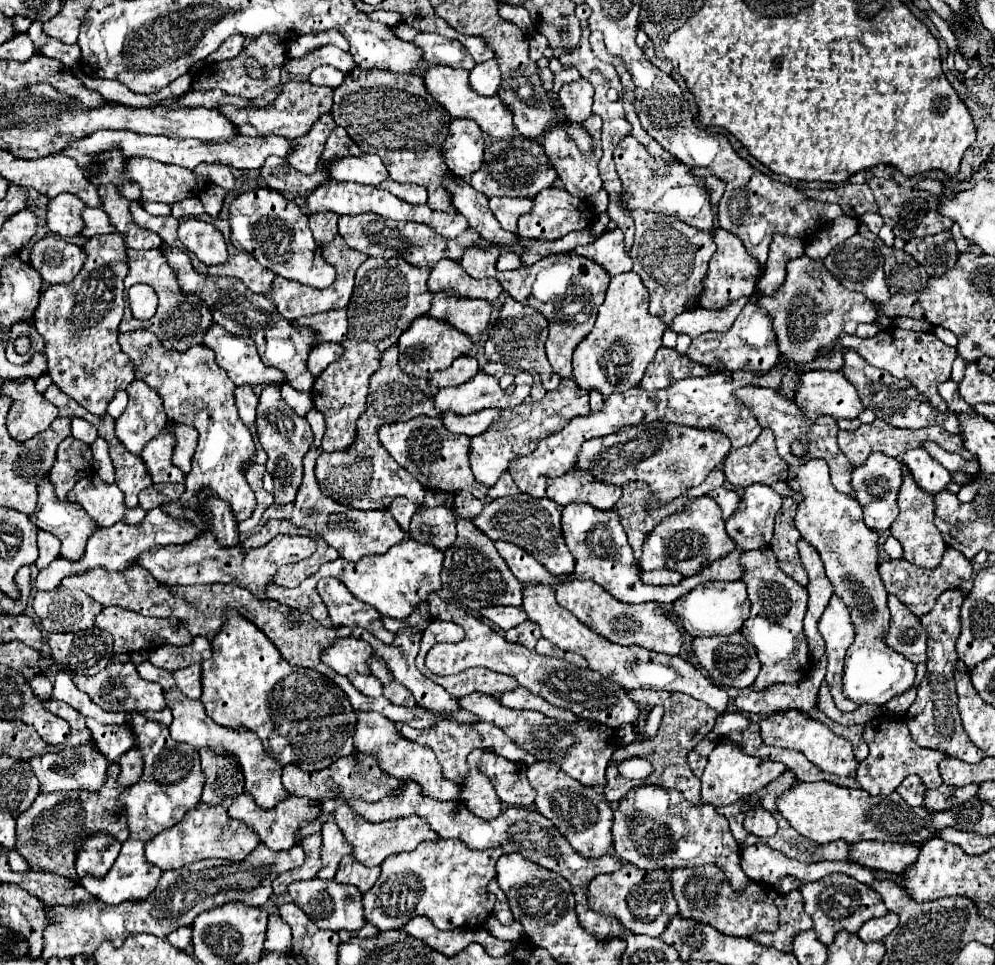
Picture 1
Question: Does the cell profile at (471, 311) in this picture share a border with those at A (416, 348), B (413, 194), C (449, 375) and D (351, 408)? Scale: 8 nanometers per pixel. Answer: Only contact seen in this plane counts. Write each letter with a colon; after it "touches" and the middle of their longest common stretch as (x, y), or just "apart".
A: touches (449, 325)
B: apart
C: apart
D: touches (431, 303)

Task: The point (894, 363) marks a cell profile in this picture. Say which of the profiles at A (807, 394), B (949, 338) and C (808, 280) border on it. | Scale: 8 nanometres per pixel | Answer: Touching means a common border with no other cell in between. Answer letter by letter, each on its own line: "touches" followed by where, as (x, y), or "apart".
A: touches (821, 369)
B: touches (942, 341)
C: touches (826, 350)

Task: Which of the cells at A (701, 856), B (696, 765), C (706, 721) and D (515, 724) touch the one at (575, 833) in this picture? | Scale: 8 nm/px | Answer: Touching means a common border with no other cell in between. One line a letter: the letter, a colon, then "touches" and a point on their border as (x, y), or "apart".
A: touches (610, 831)
B: apart
C: touches (605, 799)
D: touches (568, 773)

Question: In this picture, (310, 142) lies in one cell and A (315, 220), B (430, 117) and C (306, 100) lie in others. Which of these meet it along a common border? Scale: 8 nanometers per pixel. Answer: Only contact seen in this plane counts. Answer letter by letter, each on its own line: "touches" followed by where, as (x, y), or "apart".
A: apart
B: touches (333, 119)
C: touches (312, 125)

